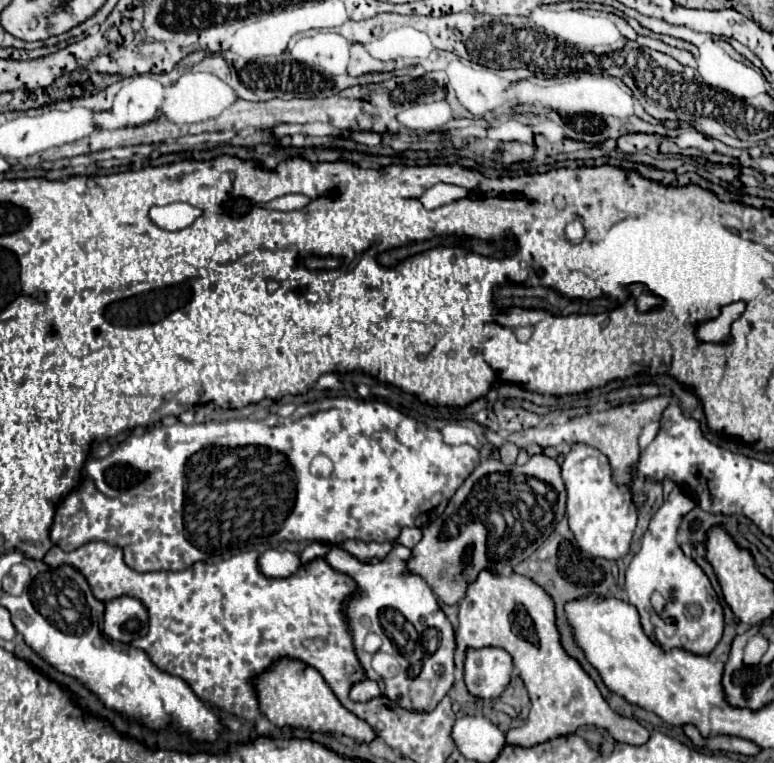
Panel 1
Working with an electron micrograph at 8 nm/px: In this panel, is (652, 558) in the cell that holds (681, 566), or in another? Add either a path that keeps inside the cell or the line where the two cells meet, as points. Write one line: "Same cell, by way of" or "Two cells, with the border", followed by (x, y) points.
Same cell, by way of (667, 565)

